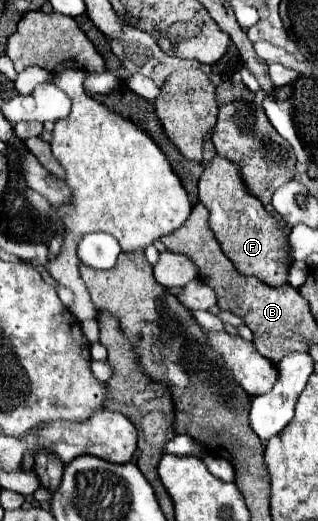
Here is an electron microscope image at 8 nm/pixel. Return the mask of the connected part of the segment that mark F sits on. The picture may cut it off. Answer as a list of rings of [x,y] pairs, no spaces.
[[[215,156],[211,166],[207,166],[199,178],[199,200],[209,210],[209,228],[237,272],[255,276],[269,286],[281,286],[287,282],[289,270],[285,232],[277,228],[277,220],[263,208],[263,204],[253,200],[245,190],[237,166],[221,156]]]

